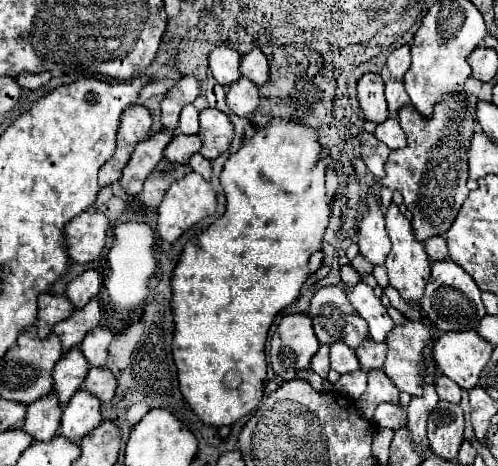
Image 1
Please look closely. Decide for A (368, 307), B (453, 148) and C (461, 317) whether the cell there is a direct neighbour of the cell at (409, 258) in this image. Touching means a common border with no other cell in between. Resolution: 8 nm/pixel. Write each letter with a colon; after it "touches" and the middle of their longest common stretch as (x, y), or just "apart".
A: apart
B: touches (414, 232)
C: touches (426, 282)

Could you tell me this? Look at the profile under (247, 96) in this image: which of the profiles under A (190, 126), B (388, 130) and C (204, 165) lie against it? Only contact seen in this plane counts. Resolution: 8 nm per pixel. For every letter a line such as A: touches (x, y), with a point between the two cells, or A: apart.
A: apart
B: apart
C: apart

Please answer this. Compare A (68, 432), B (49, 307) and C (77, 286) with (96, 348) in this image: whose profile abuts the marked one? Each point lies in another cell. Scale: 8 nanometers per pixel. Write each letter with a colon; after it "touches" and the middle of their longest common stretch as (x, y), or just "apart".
A: apart
B: apart
C: apart

